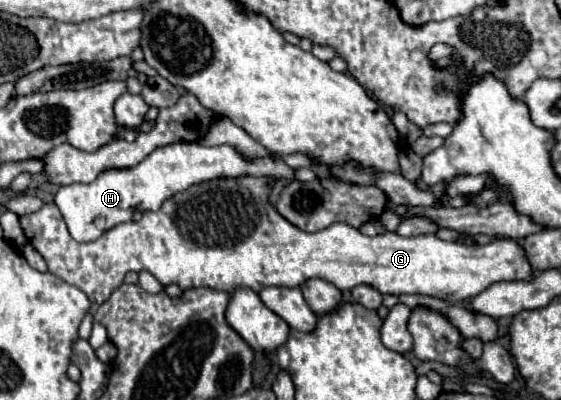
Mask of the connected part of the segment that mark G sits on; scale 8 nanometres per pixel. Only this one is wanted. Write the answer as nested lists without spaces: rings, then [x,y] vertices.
[[[250,176],[238,180],[224,178],[224,180],[210,180],[204,184],[196,184],[168,198],[158,212],[144,212],[140,222],[130,220],[118,224],[106,230],[98,240],[86,244],[80,244],[70,236],[62,220],[62,214],[54,202],[44,204],[44,208],[34,214],[20,216],[20,224],[28,242],[46,260],[48,270],[54,276],[66,280],[68,284],[80,288],[96,304],[106,302],[110,294],[116,288],[120,288],[128,272],[140,272],[140,270],[148,270],[150,274],[154,274],[162,286],[178,284],[184,290],[208,286],[224,292],[232,292],[236,288],[252,288],[254,292],[260,292],[266,286],[296,288],[310,278],[322,278],[334,284],[338,290],[352,290],[358,284],[370,284],[382,294],[394,294],[394,296],[420,294],[420,296],[434,296],[448,302],[470,300],[494,282],[528,280],[534,276],[526,260],[524,248],[508,238],[498,238],[486,246],[462,246],[456,242],[444,242],[434,234],[402,238],[396,232],[386,232],[370,238],[346,224],[332,224],[312,234],[302,232],[286,218],[282,218],[276,212],[276,208],[268,202],[270,190],[272,188],[268,186],[266,178],[250,178]]]

